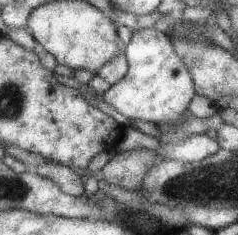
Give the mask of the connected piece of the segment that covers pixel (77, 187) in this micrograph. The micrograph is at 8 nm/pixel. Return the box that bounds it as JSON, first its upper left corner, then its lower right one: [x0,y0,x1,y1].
[33,160,86,197]

